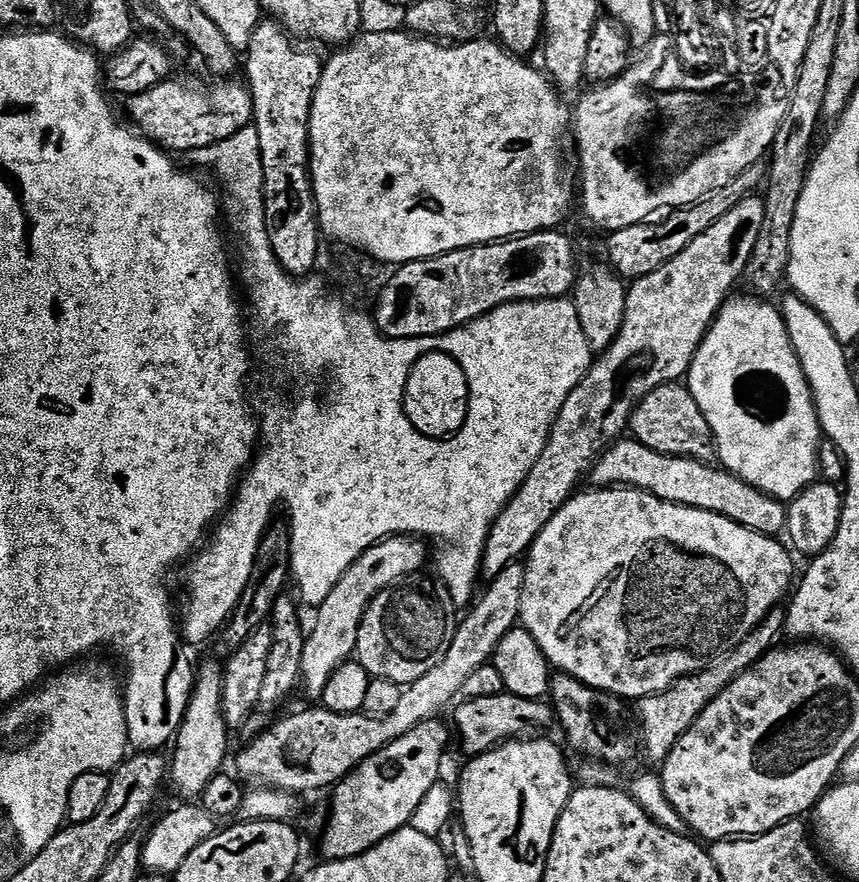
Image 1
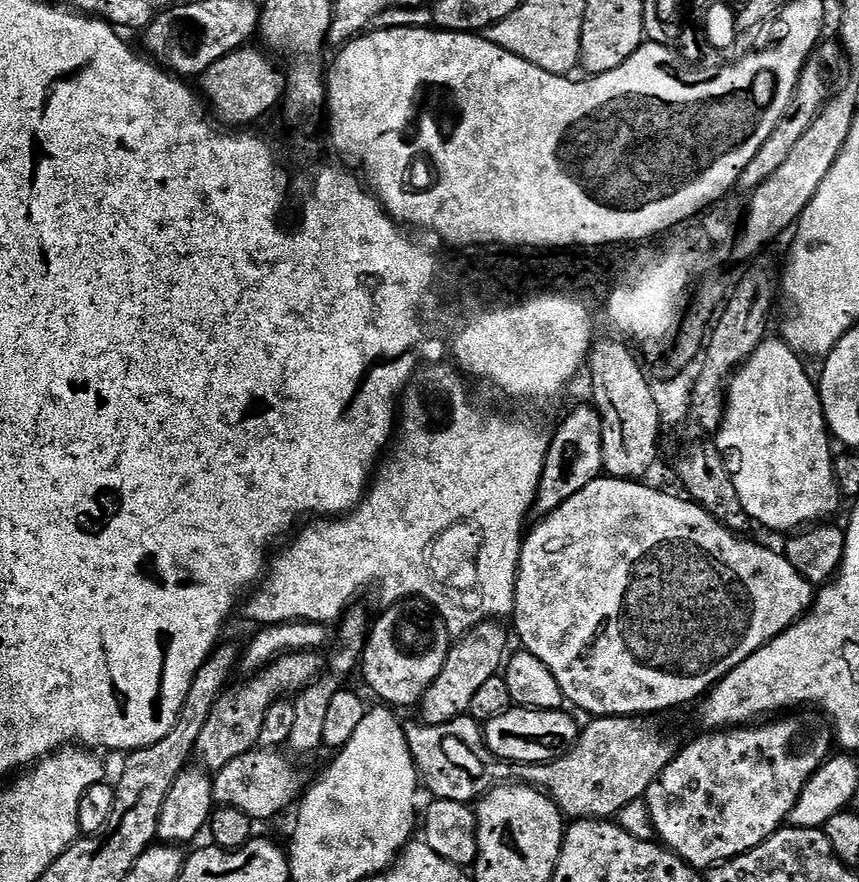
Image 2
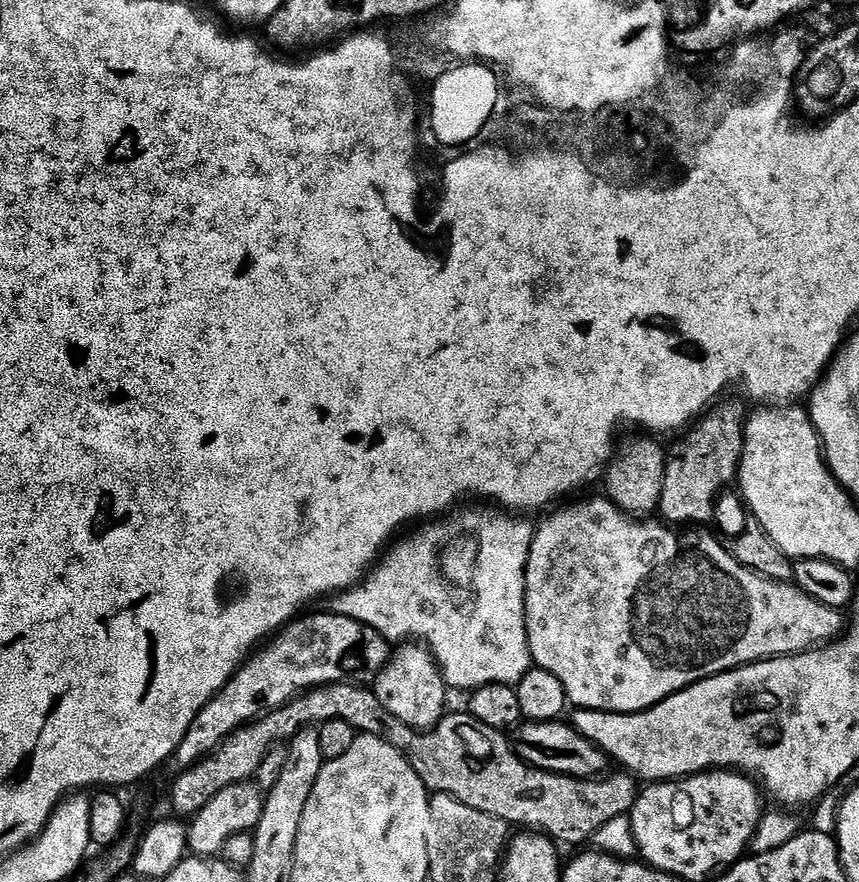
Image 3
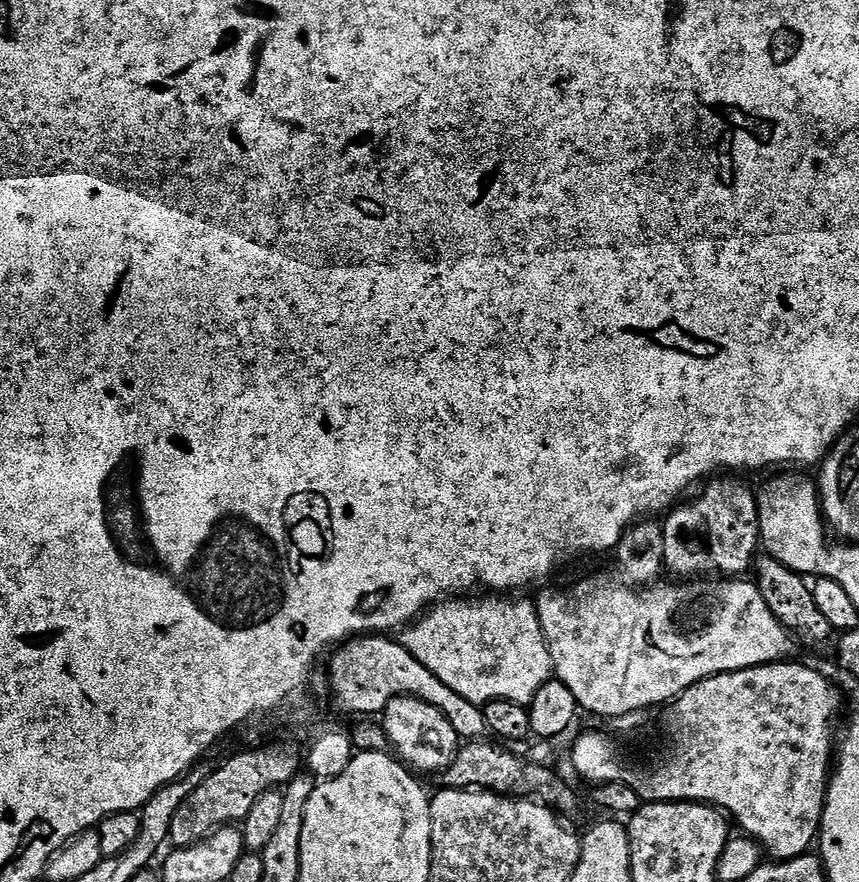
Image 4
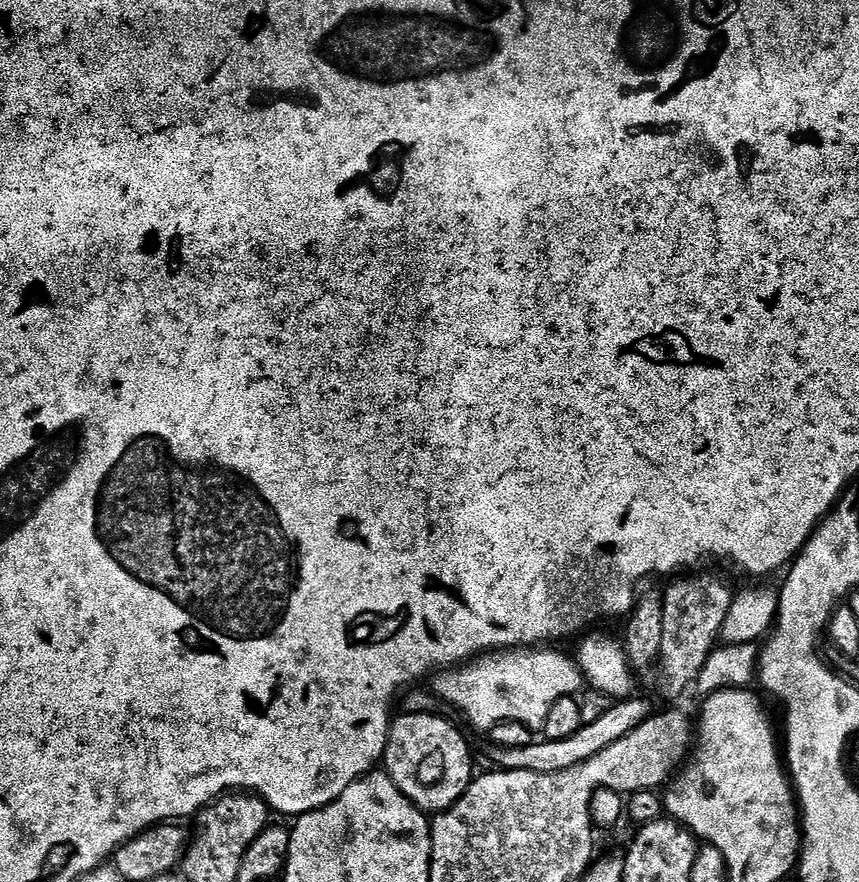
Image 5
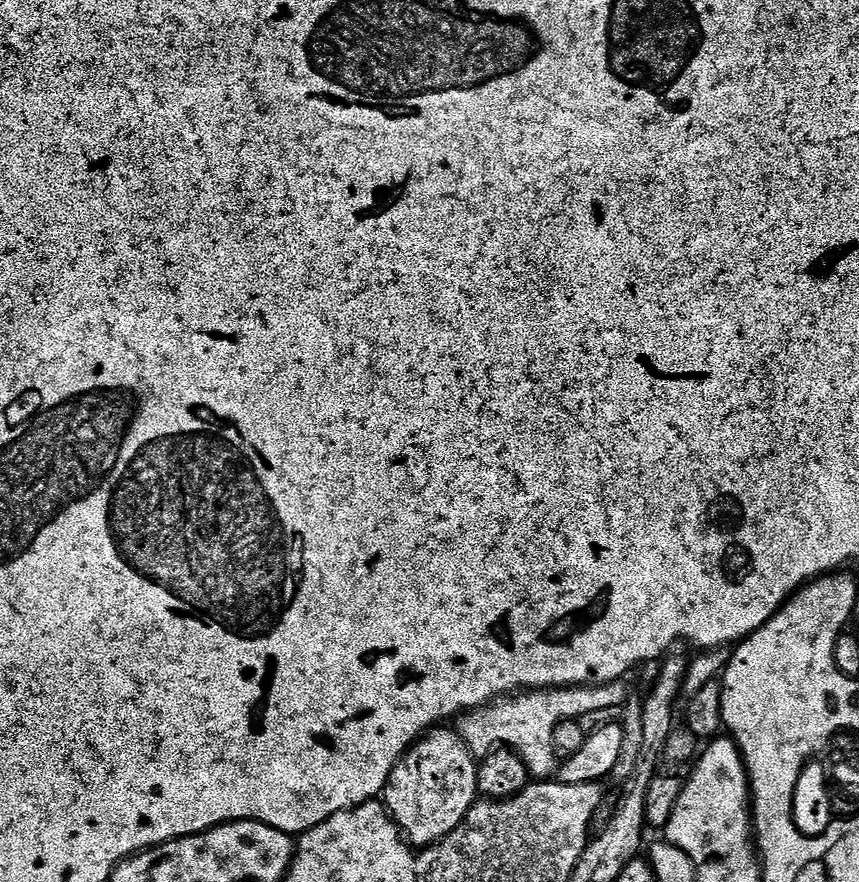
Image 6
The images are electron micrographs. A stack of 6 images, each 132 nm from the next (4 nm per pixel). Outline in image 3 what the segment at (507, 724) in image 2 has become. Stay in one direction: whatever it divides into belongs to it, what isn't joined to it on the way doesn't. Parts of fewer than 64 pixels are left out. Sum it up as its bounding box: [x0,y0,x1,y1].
[510,720,610,780]

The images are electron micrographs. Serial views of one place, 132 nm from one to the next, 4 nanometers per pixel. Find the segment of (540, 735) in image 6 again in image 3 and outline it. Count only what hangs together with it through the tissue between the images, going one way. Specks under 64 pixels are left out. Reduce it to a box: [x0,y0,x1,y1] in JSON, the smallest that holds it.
[331,506,534,690]

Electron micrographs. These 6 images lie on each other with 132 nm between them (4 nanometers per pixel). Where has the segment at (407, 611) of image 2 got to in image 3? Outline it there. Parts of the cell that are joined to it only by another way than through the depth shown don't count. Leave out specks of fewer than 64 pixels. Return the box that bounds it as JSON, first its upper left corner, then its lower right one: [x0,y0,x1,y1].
[374,642,450,730]

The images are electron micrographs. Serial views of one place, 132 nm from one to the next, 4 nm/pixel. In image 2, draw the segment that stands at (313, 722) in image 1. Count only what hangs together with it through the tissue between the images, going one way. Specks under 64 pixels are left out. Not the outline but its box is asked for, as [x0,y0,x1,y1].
[212,619,510,822]

